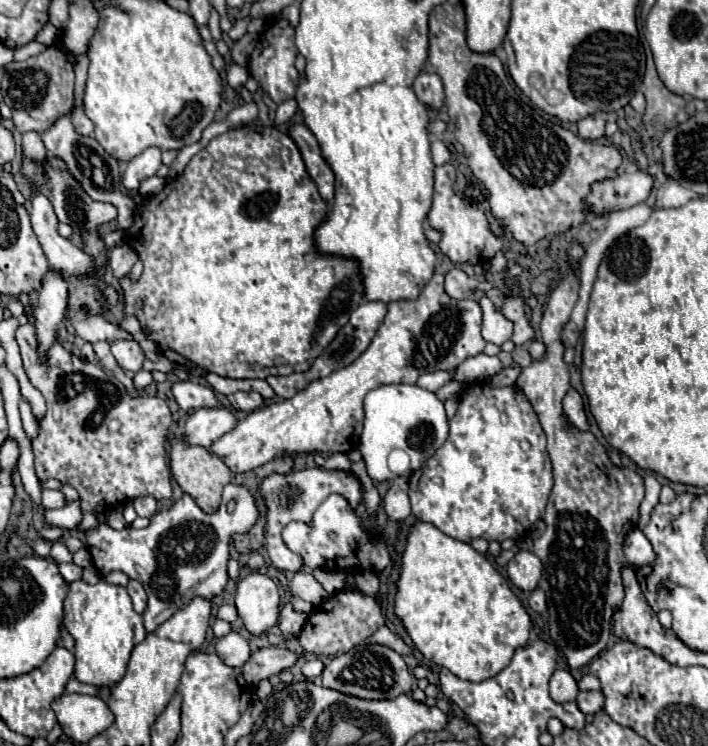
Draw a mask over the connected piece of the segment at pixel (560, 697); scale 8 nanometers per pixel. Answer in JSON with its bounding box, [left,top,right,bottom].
[550,670,578,702]

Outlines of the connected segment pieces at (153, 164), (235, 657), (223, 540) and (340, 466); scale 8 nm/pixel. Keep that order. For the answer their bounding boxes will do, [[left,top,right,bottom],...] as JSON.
[[122,148,162,196],[216,632,250,668],[86,484,258,632],[324,452,352,472]]

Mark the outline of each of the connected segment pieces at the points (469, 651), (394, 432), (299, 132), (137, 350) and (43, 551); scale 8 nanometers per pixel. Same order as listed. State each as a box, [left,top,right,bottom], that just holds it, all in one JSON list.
[[394,522,532,682],[360,384,448,482],[288,124,334,202],[112,340,146,372],[28,537,51,557]]

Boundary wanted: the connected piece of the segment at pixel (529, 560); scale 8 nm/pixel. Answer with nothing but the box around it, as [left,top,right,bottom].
[508,550,542,592]

